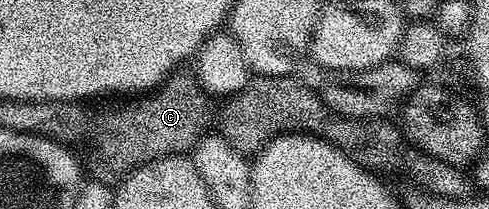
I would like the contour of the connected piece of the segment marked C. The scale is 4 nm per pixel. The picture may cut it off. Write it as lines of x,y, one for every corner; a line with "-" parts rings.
173,74
164,80
155,91
137,98
129,107
121,111
108,111
96,119
92,127
92,175
95,182
105,185
119,184
124,176
129,175
133,169
152,159
159,159
162,155
178,155
195,148
201,138
202,130
208,123
208,102
209,96
195,78

